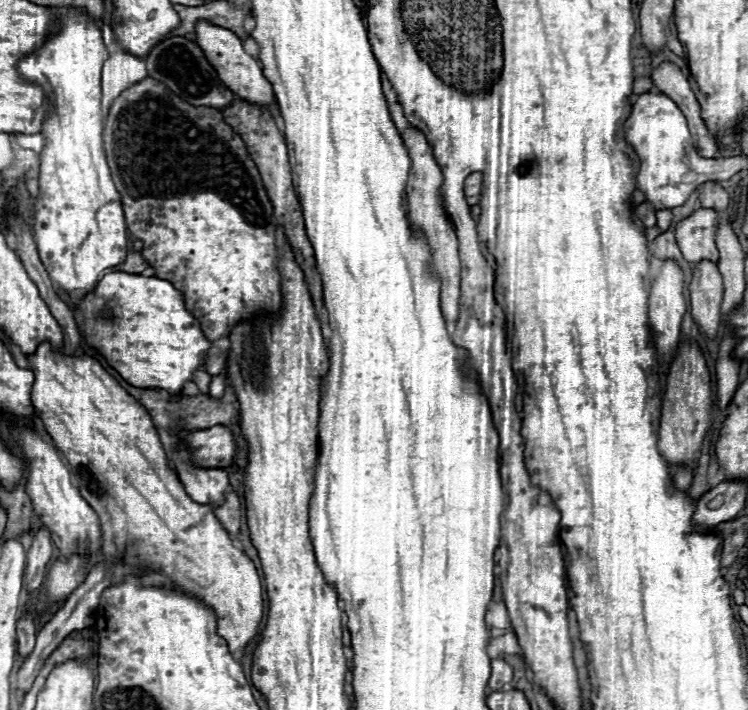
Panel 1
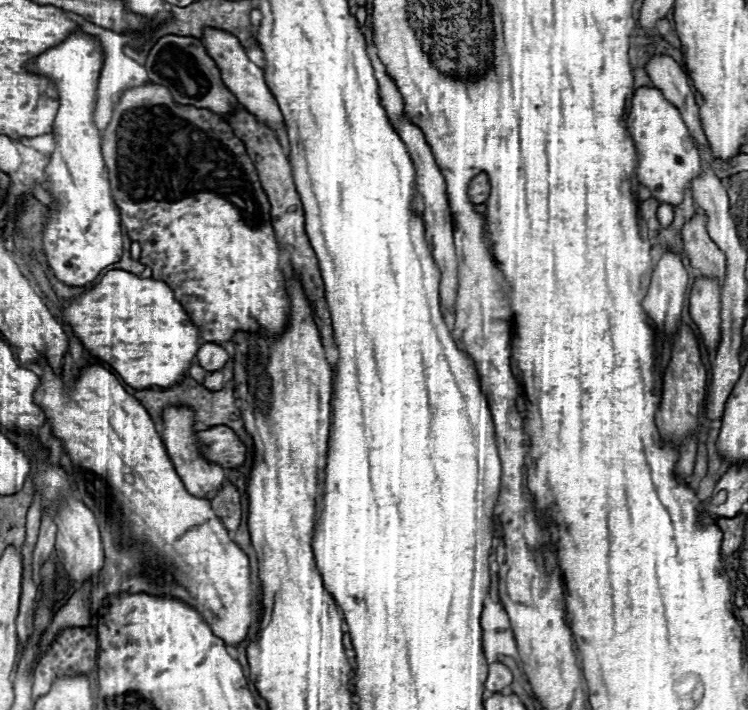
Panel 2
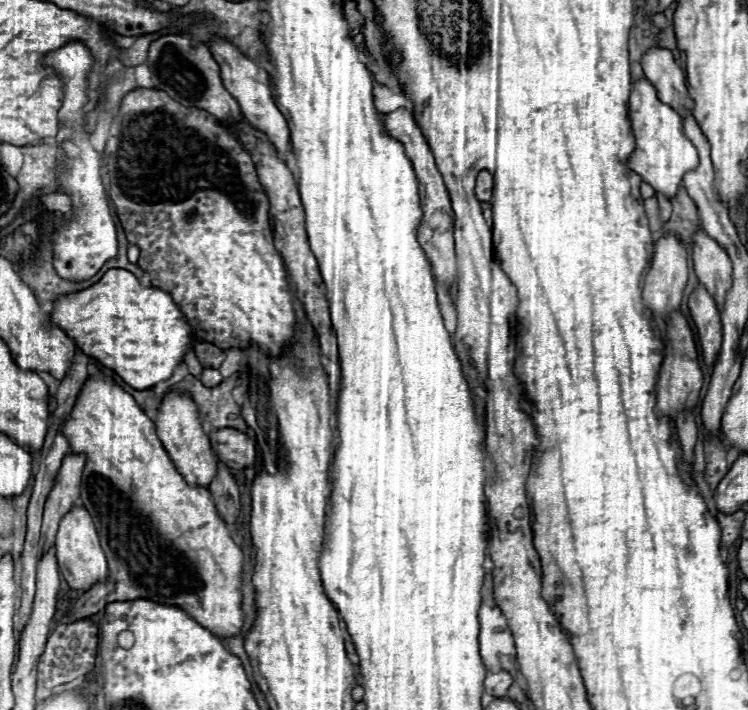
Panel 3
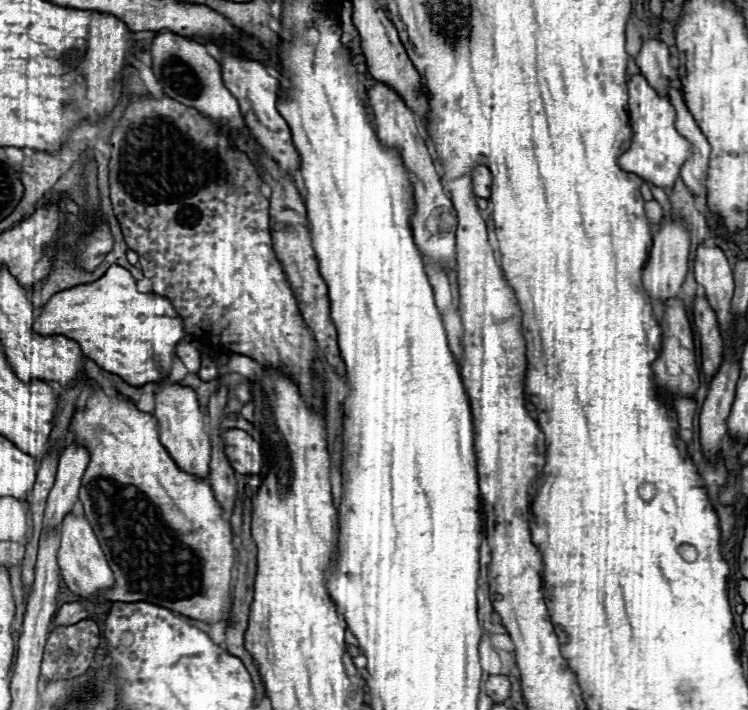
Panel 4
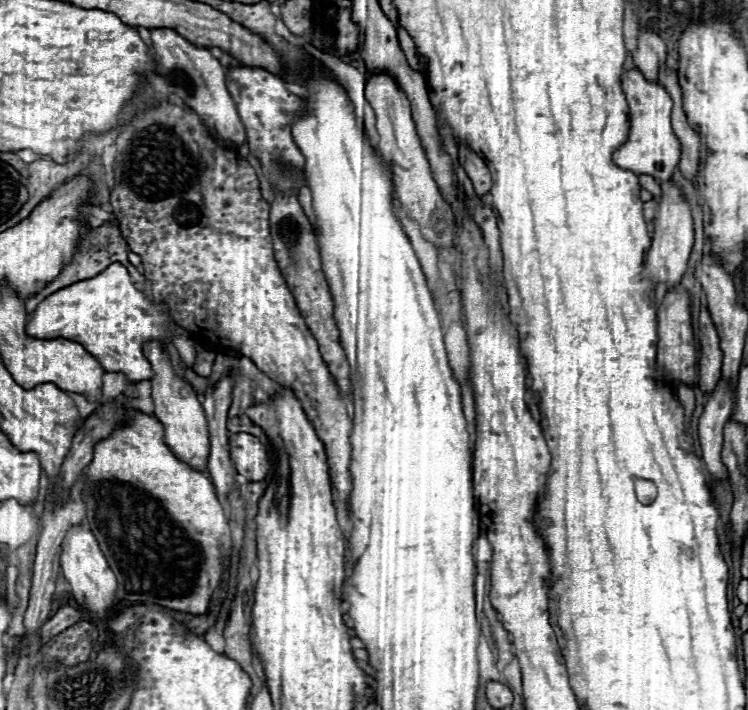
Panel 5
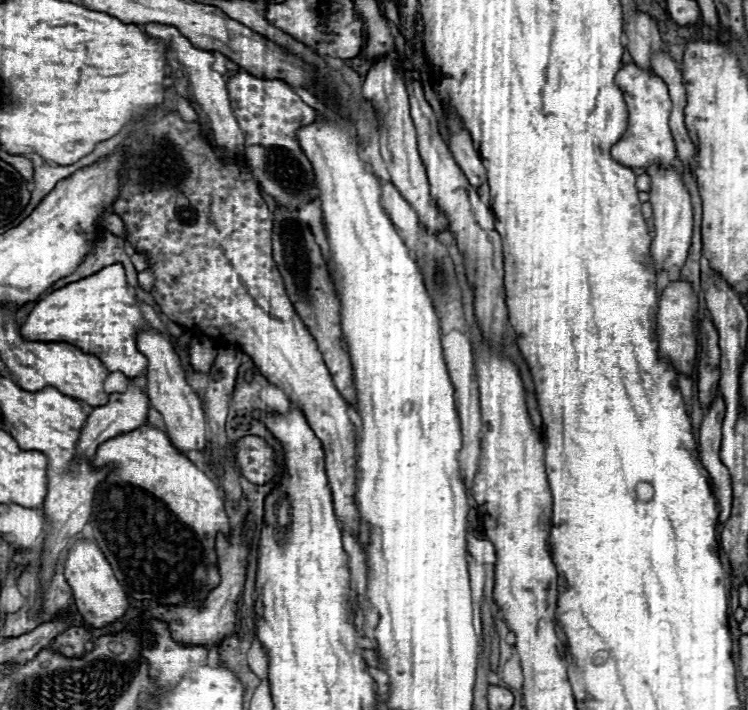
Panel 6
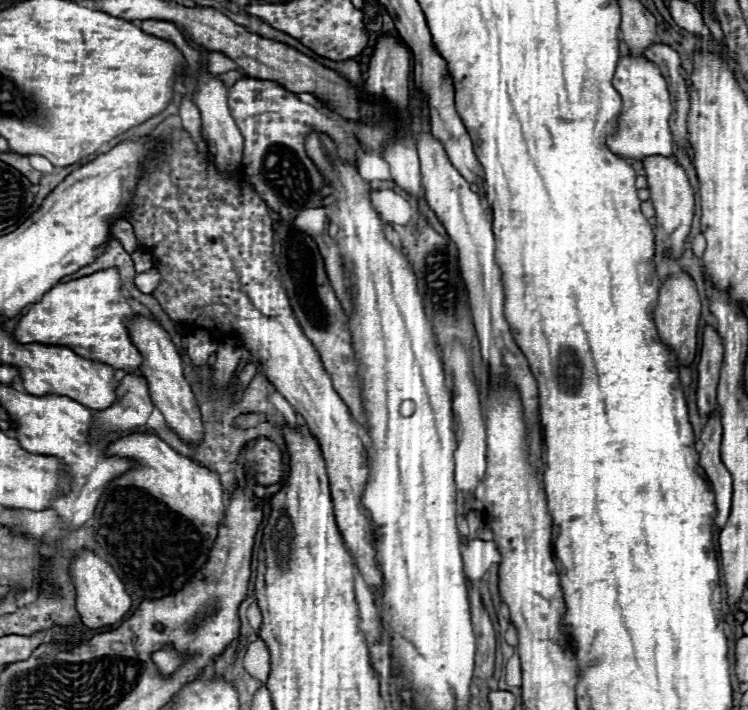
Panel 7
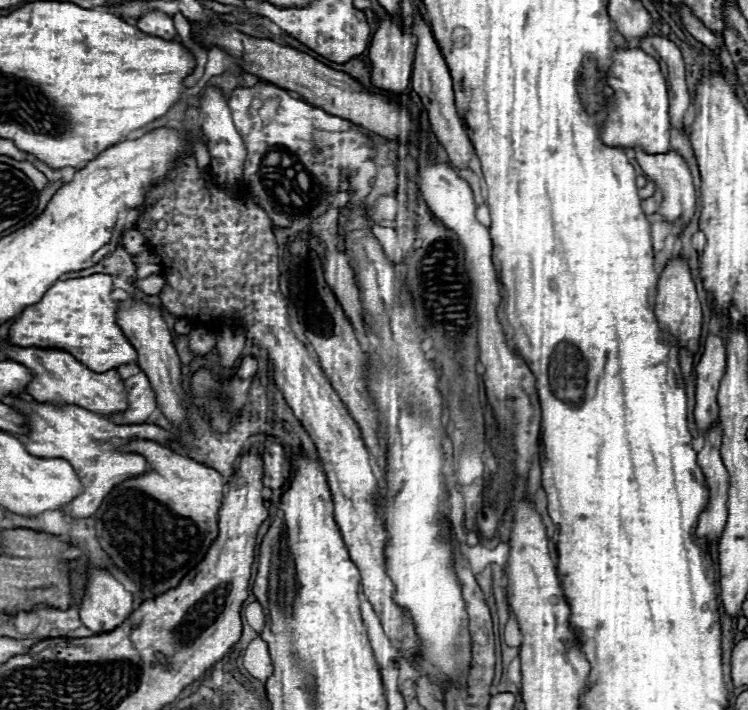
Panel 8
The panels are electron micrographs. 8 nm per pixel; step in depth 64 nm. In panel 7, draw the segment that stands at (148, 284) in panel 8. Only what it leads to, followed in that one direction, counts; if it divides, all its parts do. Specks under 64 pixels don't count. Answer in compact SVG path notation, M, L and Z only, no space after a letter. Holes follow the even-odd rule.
M152 268L152 270L148 270L148 272L138 274L134 282L136 282L136 286L140 288L140 292L144 292L144 294L152 294L152 292L156 290L158 282L160 282L160 276L158 276L158 272Z

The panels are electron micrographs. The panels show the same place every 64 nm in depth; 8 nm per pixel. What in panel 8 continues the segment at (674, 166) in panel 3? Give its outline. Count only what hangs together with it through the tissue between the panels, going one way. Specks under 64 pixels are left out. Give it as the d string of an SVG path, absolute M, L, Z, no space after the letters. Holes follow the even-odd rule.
M640 48L616 50L612 56L610 78L606 84L614 90L612 108L602 124L602 140L614 148L640 148L648 154L666 154L670 148L668 92L660 66Z

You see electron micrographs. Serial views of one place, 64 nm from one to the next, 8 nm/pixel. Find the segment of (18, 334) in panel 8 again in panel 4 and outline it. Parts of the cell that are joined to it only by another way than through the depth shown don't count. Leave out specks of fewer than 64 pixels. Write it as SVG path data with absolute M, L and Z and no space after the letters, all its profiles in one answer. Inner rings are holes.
M110 266L108 272L92 284L76 286L70 290L62 290L54 294L44 306L42 314L36 318L34 330L40 334L64 334L76 340L84 352L84 356L92 358L100 368L122 376L130 386L142 388L144 384L158 382L160 378L170 374L172 360L176 356L176 346L184 340L184 324L172 302L166 296L158 296L154 292L138 292L134 276L122 266Z

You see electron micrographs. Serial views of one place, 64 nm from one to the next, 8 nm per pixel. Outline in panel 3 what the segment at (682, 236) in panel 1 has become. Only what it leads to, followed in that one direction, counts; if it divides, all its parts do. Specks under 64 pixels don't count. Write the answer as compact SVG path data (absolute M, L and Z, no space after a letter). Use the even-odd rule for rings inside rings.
M696 230L690 236L692 246L692 260L698 280L708 288L708 292L714 296L718 308L724 306L724 296L730 288L730 276L732 276L732 262L728 254L712 240L706 232Z

